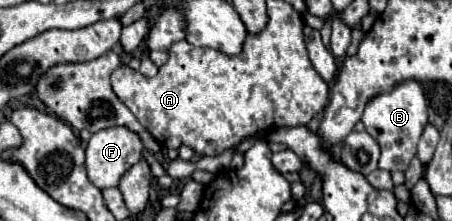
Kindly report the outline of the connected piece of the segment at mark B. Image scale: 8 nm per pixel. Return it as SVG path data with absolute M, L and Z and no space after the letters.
M405 81L397 85L391 93L383 93L369 101L363 113L365 129L381 145L379 169L385 171L407 171L411 159L417 155L417 143L423 135L428 121L428 103L425 93L417 81Z

